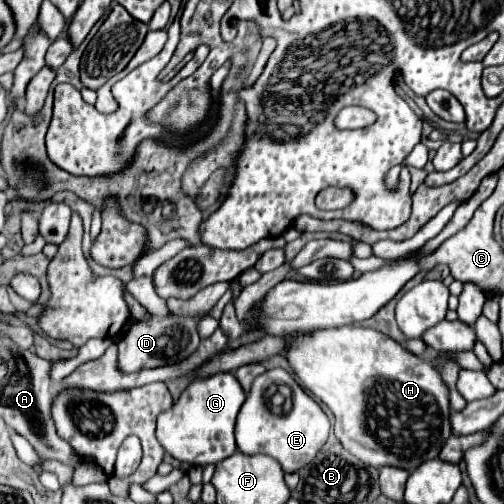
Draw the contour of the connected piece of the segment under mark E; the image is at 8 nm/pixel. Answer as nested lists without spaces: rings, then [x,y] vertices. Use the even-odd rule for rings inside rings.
[[[274,368],[264,372],[254,380],[254,386],[246,398],[246,402],[240,408],[238,420],[236,420],[236,444],[242,454],[266,454],[280,462],[284,472],[298,472],[306,464],[314,460],[314,456],[322,450],[322,446],[328,440],[330,432],[330,420],[320,408],[320,404],[310,398],[294,380],[294,376],[288,370]],[[272,384],[286,384],[292,388],[292,400],[294,406],[288,416],[274,416],[266,408],[266,390]]]

